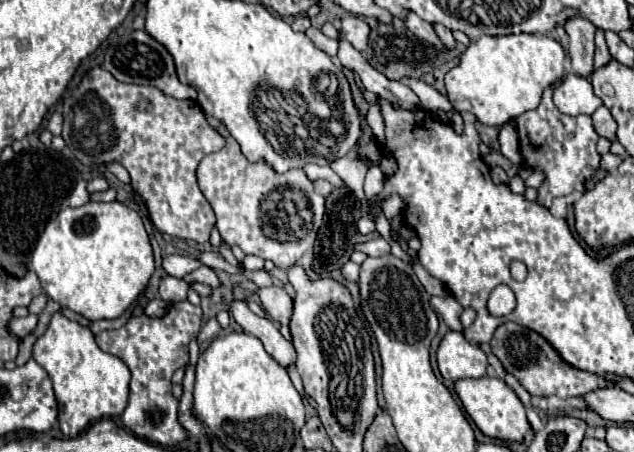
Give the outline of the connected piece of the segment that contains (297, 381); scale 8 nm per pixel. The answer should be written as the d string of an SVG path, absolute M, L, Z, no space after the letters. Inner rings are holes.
M289 367L289 377L291 377L291 381L293 381L293 385L295 385L295 389L309 401L309 405L313 407L313 409L317 409L317 405L315 405L315 401L305 393L305 387L303 387L303 381L301 381L301 377L299 377L299 373L293 369L293 367Z

